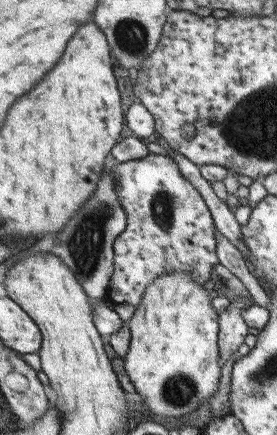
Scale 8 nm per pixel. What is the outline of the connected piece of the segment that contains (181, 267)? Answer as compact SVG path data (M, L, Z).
M149 153L146 157L114 163L113 176L117 181L117 196L127 217L126 229L113 243L113 274L110 278L107 299L115 304L128 303L138 307L147 287L159 277L175 271L191 273L196 283L204 285L211 279L212 267L218 263L212 213L206 207L206 199L198 189L182 175L179 162L172 156Z

